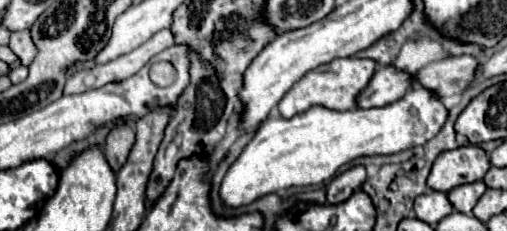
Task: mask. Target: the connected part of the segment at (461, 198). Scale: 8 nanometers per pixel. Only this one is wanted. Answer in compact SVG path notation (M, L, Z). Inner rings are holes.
M484 182L462 184L462 186L456 186L454 190L450 190L448 200L452 202L454 210L464 212L464 214L472 214L472 208L476 206L476 202L484 194L484 190L486 190L486 184Z

